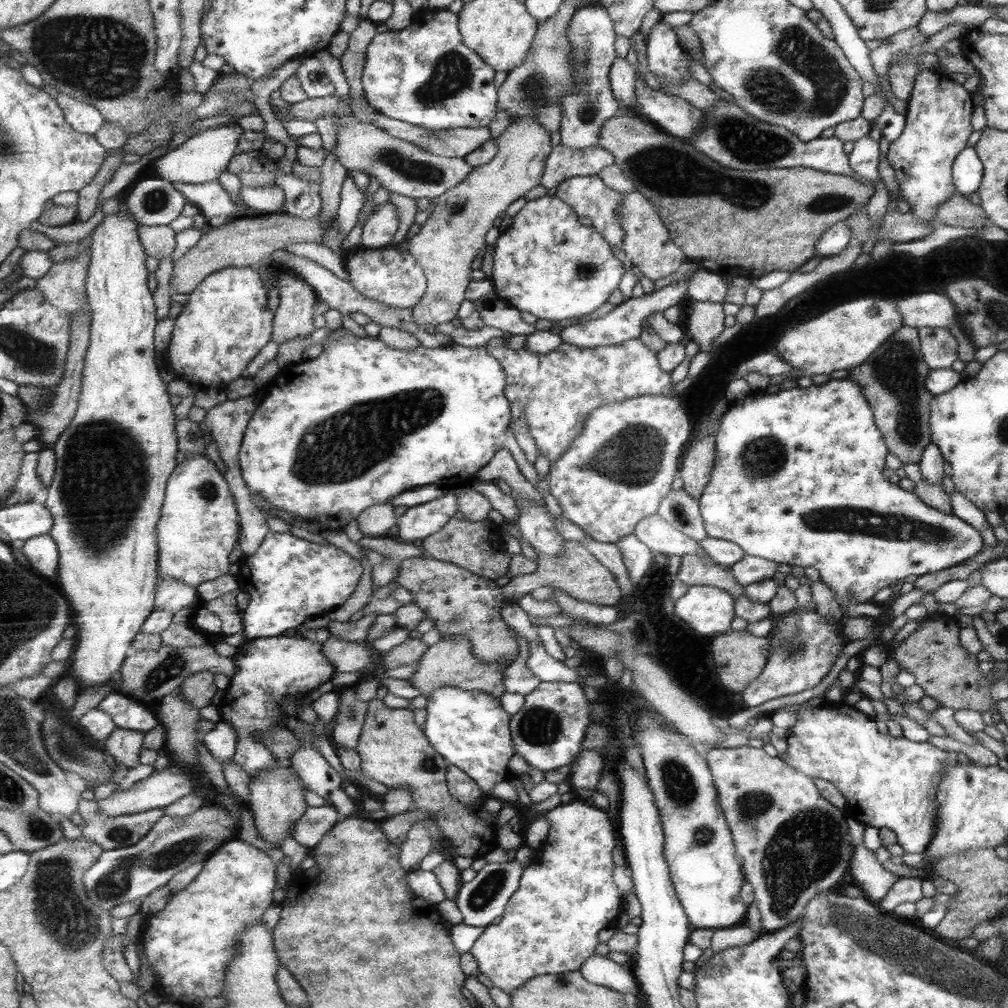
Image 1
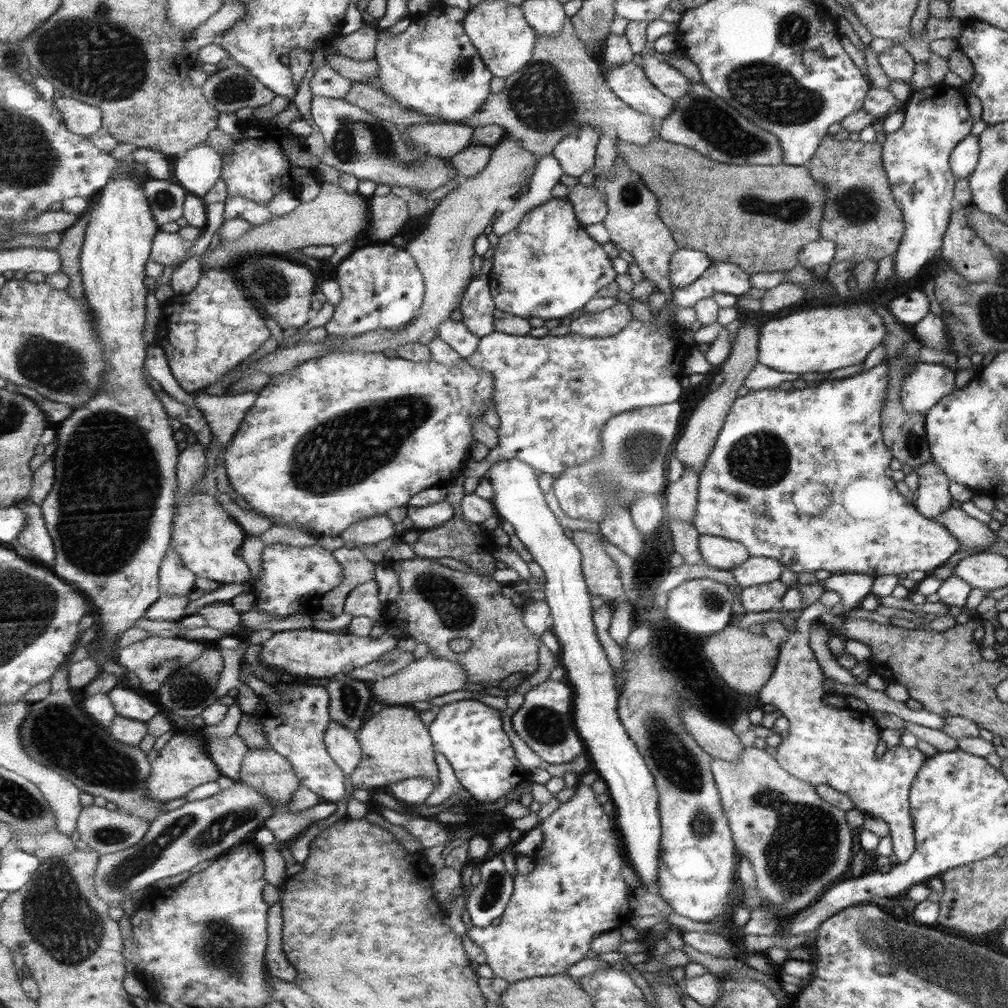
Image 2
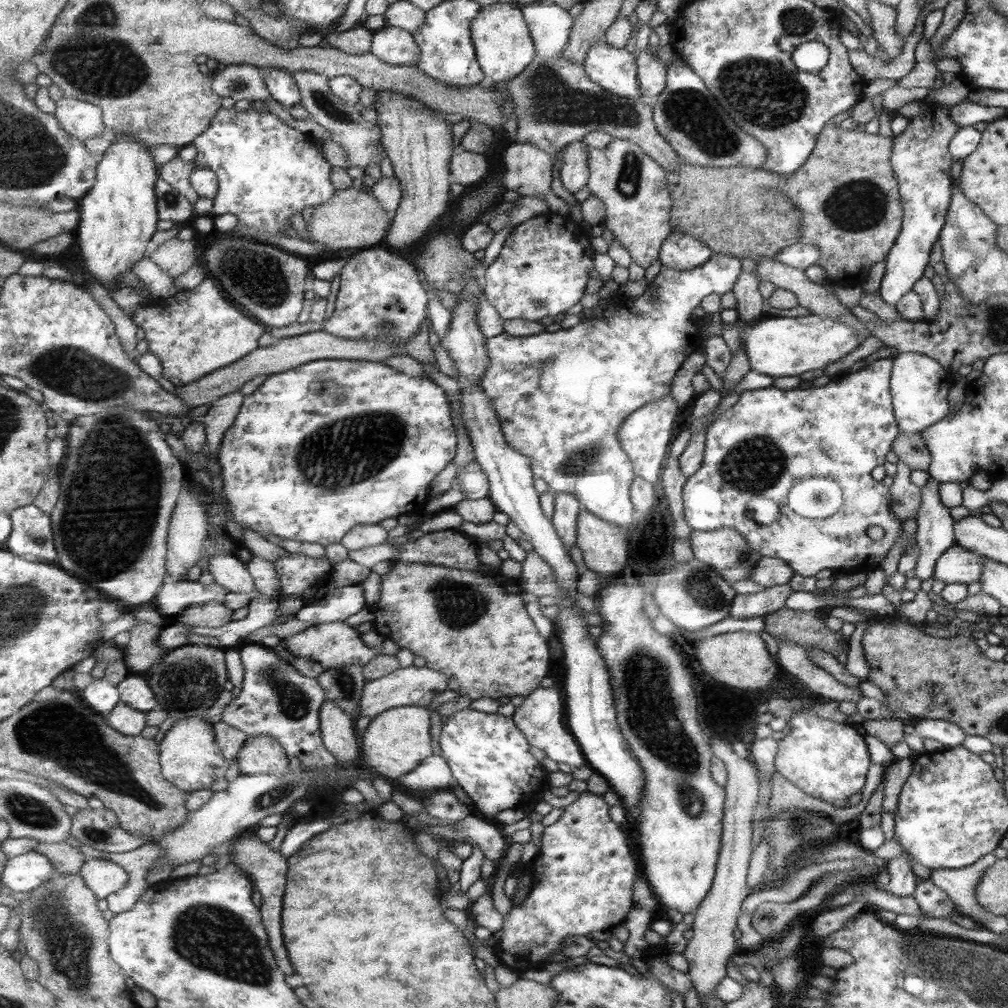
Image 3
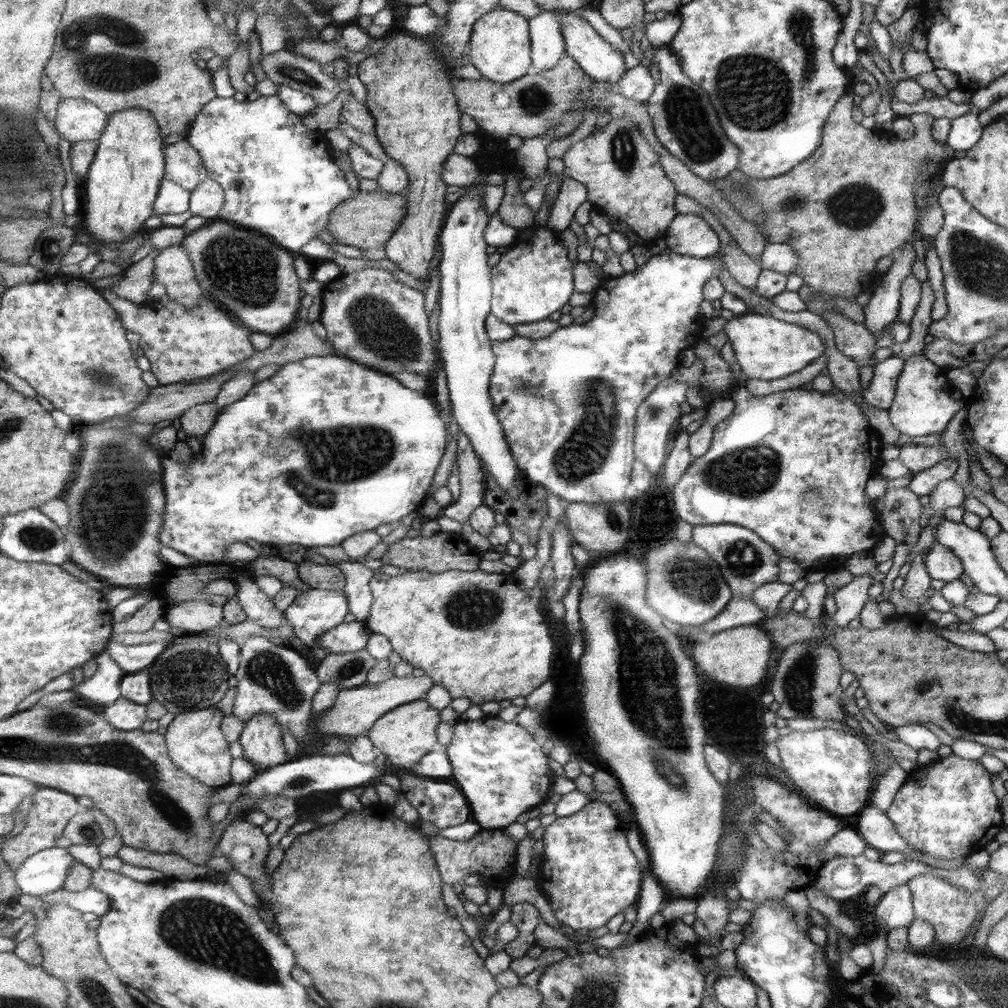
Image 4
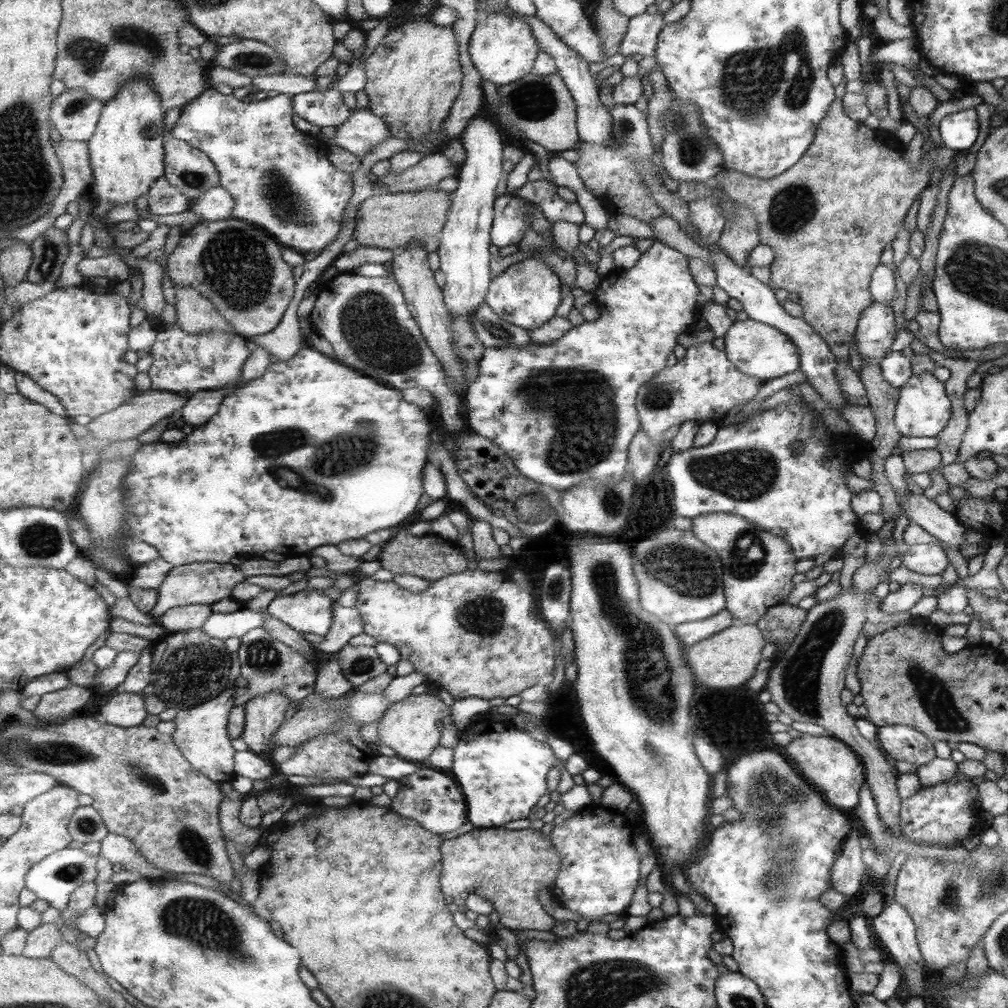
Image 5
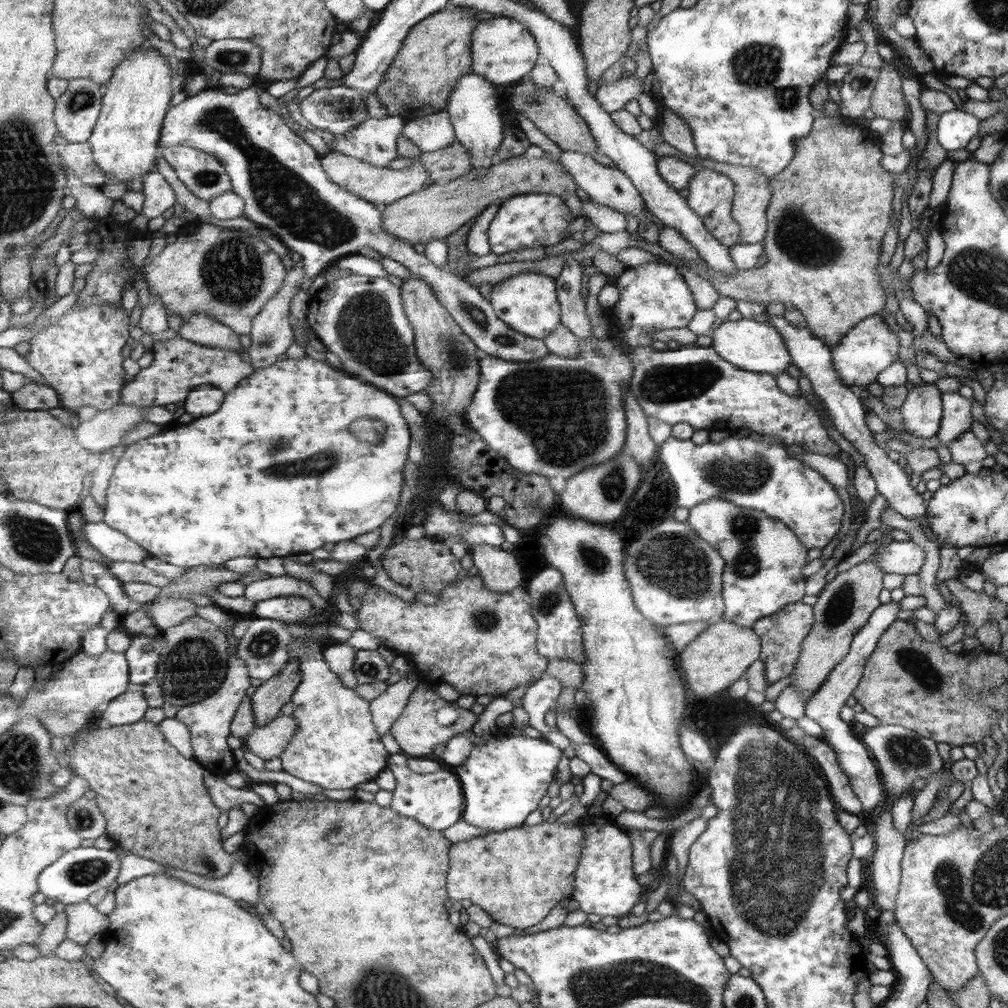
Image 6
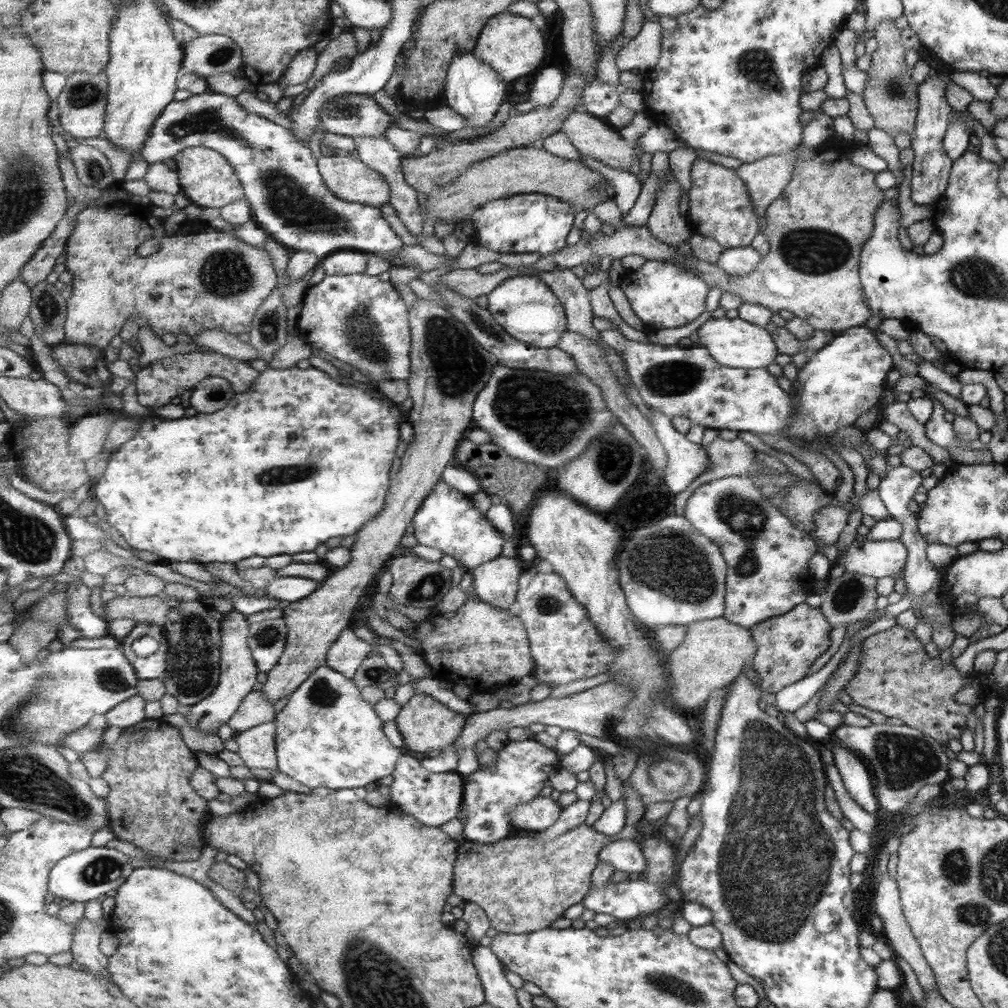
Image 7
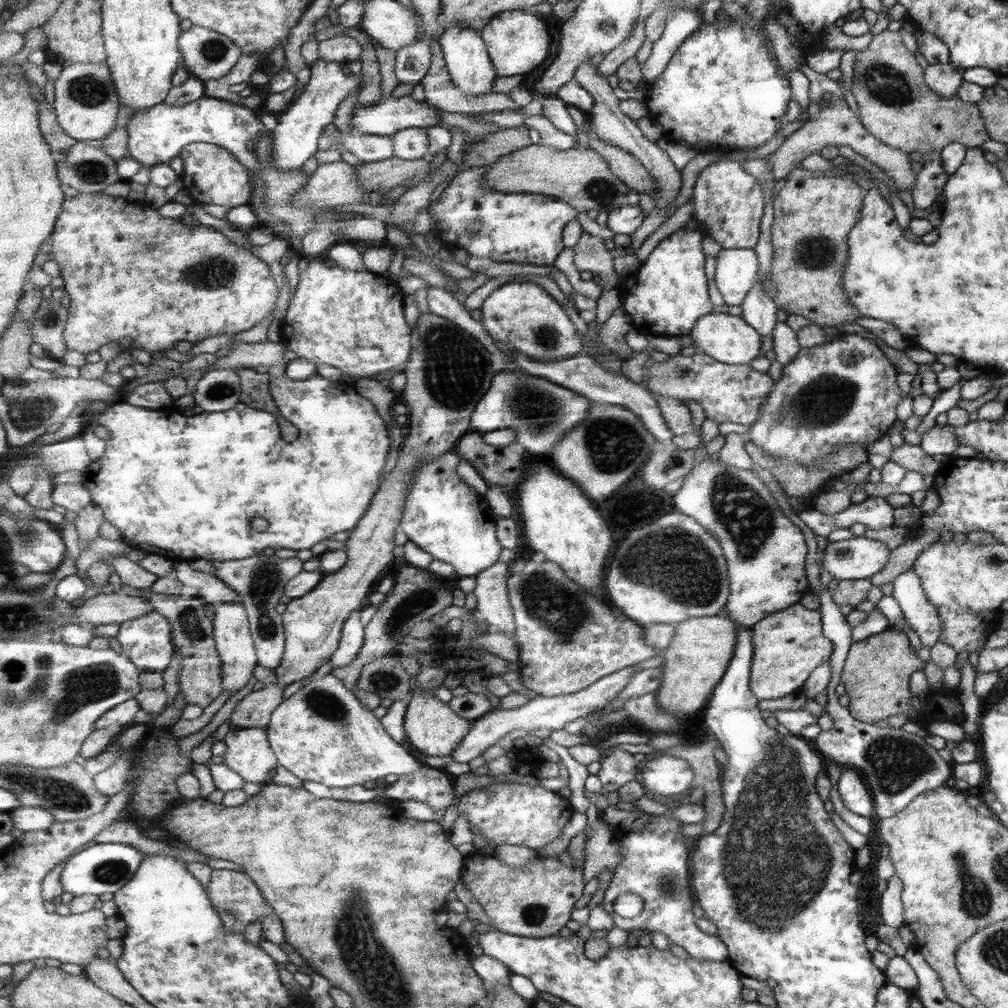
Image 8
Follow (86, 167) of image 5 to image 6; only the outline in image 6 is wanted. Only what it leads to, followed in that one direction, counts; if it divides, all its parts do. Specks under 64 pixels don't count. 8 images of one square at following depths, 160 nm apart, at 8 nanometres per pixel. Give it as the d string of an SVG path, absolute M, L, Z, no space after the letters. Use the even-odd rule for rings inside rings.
M67 143L61 146L60 156L64 165L89 186L102 188L108 180L101 166L95 162L91 143Z

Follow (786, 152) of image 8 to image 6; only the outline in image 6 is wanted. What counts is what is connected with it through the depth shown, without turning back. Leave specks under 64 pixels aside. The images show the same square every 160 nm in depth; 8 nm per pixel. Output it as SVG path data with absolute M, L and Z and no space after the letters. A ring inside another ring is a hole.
M701 160L701 166L707 170L714 170L723 173L723 176L730 177L734 183L734 202L732 205L732 219L740 224L740 238L736 243L757 243L766 233L766 208L771 196L769 181L759 170L747 168L747 166L731 166L729 164L717 163L711 160Z

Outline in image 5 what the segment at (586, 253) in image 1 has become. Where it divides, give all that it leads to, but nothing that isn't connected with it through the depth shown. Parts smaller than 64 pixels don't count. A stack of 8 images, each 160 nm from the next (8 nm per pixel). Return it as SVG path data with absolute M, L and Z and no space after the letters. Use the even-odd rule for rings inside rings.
M533 257L509 266L495 277L486 302L503 320L531 331L541 328L557 316L557 308L563 302L561 288L563 288L563 282L551 266L544 260Z

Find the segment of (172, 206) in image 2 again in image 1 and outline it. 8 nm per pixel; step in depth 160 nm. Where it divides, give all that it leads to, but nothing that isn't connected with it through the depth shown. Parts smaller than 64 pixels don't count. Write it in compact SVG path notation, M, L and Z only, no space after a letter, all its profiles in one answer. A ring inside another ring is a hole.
M148 178L134 182L125 211L131 211L140 226L167 226L181 216L187 203L187 197L171 181Z

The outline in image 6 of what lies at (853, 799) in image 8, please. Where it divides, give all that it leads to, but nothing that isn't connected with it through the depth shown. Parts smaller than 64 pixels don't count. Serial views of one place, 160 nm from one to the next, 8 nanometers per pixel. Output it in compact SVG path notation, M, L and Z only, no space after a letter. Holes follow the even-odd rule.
M891 600L889 603L881 603L873 610L864 626L851 638L851 646L849 646L847 654L835 664L827 676L824 676L820 685L810 694L804 704L804 715L821 727L819 739L827 743L829 748L834 749L839 768L849 778L851 788L861 801L865 811L875 808L877 804L886 800L886 796L870 754L864 748L864 744L857 739L851 725L840 719L839 713L845 705L845 700L851 696L860 681L865 663L874 651L881 634L885 632L891 622L895 621L895 615L899 611L896 604L897 602Z

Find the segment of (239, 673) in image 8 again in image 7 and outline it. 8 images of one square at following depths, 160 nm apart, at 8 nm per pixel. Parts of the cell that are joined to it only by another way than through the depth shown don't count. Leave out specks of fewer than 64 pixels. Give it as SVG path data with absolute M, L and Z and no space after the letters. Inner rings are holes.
M235 610L227 612L223 615L222 630L223 646L220 662L222 673L219 686L209 698L193 706L192 712L187 716L195 728L206 733L216 733L219 726L228 724L230 718L242 706L246 696L253 692L253 686L257 684L257 674L260 672L254 654L249 648L250 624L246 615Z

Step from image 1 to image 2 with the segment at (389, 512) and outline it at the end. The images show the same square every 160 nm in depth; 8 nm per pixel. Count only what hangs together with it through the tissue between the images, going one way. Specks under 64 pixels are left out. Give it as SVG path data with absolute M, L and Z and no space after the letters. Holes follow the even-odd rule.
M386 515L363 520L355 525L351 525L341 538L347 543L358 545L372 545L383 542L387 538L397 538L395 531L396 524L393 524Z

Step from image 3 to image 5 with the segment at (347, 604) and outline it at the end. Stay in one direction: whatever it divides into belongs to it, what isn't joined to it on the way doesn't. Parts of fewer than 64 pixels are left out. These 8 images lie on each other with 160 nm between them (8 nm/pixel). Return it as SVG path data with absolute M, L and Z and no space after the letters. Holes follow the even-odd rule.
M305 588L275 597L267 611L299 633L324 637L331 630L334 602L317 589Z

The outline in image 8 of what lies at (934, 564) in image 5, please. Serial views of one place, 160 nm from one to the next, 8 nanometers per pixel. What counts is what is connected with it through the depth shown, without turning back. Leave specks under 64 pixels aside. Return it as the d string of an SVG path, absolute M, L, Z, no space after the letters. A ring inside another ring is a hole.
M863 535L837 543L828 542L821 552L821 569L837 581L869 579L885 566L885 562L889 560L889 554L890 551L885 544L868 540Z

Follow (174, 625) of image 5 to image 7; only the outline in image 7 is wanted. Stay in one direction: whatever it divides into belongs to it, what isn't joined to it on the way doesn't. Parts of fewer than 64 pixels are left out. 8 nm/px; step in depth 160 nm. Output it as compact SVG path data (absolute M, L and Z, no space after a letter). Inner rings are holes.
M163 594L150 597L133 597L130 595L115 597L104 603L104 618L112 621L130 618L138 622L155 623L164 626L168 620L171 607L163 601Z

